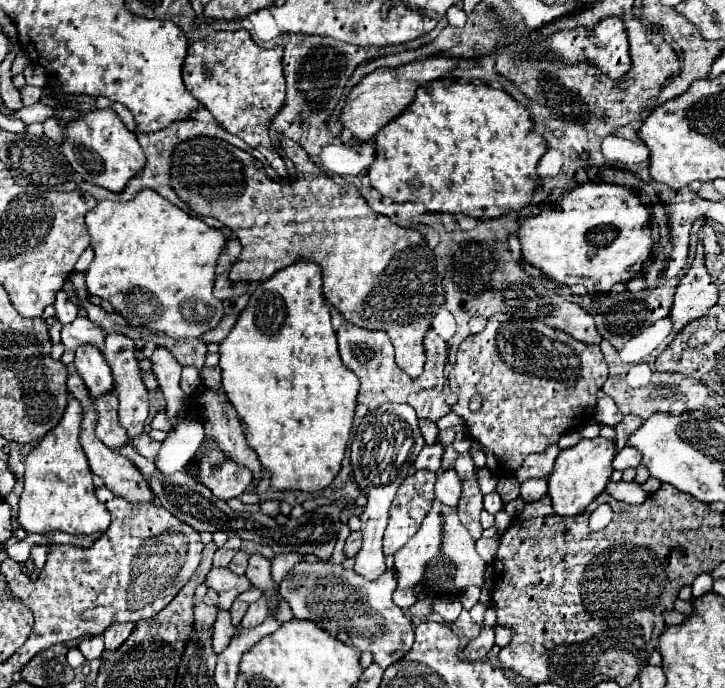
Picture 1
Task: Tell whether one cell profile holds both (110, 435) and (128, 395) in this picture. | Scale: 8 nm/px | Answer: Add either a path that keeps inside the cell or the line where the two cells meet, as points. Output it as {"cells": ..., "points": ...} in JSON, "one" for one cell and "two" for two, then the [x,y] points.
{"cells":"two","points":[[114,392],[116,392],[119,402],[119,421],[121,422],[121,425],[124,427],[124,430],[127,430],[128,438],[131,443]]}

